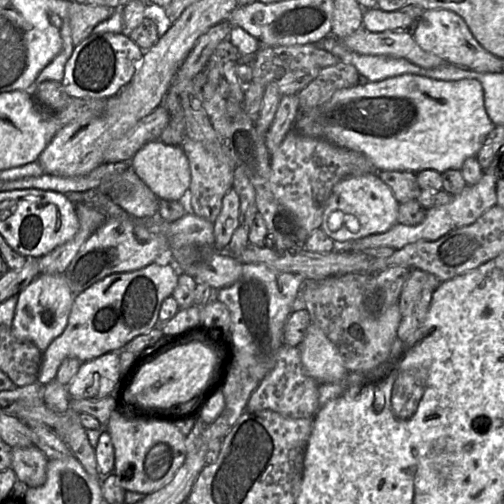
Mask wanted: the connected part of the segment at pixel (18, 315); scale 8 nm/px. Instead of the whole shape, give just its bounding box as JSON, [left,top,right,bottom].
[10,273,74,352]

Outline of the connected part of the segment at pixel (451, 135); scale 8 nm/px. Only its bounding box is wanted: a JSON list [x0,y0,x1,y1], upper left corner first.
[293,74,496,174]

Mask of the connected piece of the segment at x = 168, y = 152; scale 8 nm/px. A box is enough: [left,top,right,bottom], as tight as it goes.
[129,141,191,200]

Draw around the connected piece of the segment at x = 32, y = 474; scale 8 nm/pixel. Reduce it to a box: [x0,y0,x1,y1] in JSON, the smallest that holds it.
[11,446,48,487]

